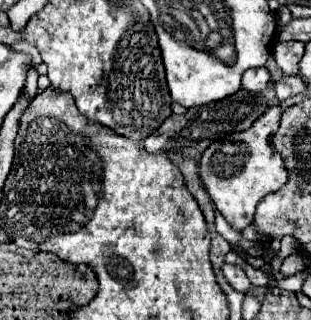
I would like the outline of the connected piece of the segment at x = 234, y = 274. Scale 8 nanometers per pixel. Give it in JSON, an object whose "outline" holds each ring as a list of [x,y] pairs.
{"outline":[[[224,263],[224,265],[222,265],[222,271],[224,271],[224,277],[228,279],[228,283],[230,283],[236,291],[240,291],[240,293],[246,293],[246,291],[248,291],[250,281],[248,281],[248,277],[246,277],[246,273],[244,273],[242,267]]]}

